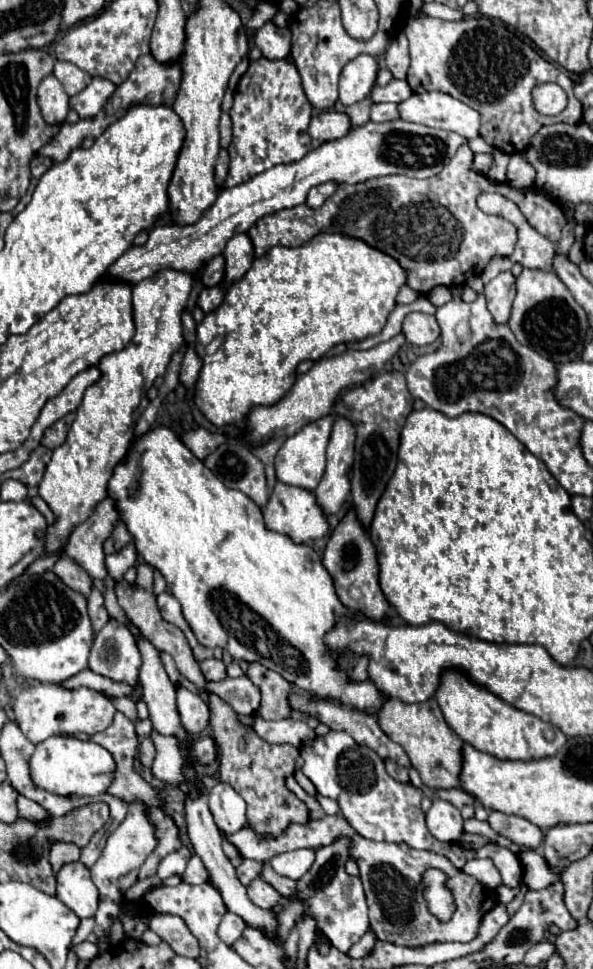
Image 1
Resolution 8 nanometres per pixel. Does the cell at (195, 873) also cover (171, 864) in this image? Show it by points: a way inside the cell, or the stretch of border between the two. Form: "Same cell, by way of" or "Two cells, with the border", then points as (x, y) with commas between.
Two cells, with the border (182, 877), (182, 875), (185, 873), (187, 864), (189, 863), (189, 860), (191, 859), (193, 852)

